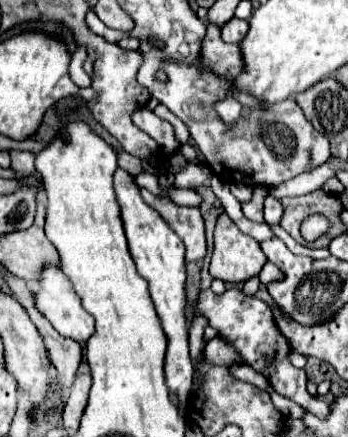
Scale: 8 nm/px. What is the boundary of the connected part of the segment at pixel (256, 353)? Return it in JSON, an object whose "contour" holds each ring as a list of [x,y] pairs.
{"contour":[[[212,289],[200,291],[198,301],[196,301],[196,309],[202,311],[210,325],[216,327],[220,331],[220,337],[228,339],[242,355],[244,363],[254,367],[260,375],[264,375],[268,379],[268,383],[272,385],[272,389],[288,399],[292,399],[294,403],[298,403],[300,407],[304,407],[306,411],[314,413],[319,418],[324,418],[330,412],[330,407],[324,401],[320,401],[320,397],[314,397],[306,391],[306,373],[304,369],[296,369],[290,365],[288,361],[288,341],[286,337],[280,333],[278,325],[272,321],[272,311],[270,307],[256,299],[256,297],[244,297],[240,293],[240,289],[228,289],[224,295],[216,295]]]}

